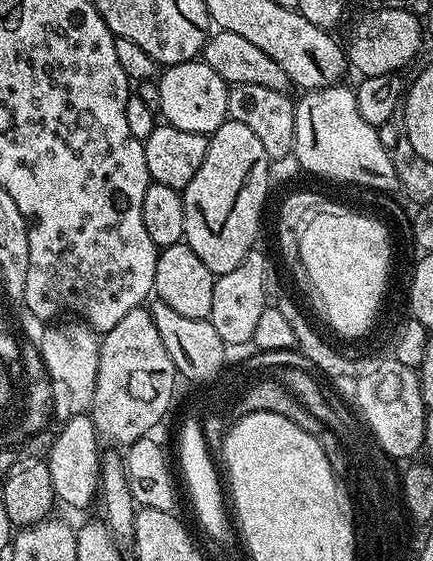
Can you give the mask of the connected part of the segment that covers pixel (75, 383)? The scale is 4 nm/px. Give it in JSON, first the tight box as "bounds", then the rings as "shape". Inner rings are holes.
{"bounds":[39,321,101,421],"shape":[[[57,321],[46,326],[49,328],[42,333],[41,339],[39,338],[39,346],[45,371],[49,374],[53,394],[53,415],[64,421],[73,415],[86,414],[90,410],[99,373],[101,341],[98,332],[84,321],[61,322],[65,321]]]}

